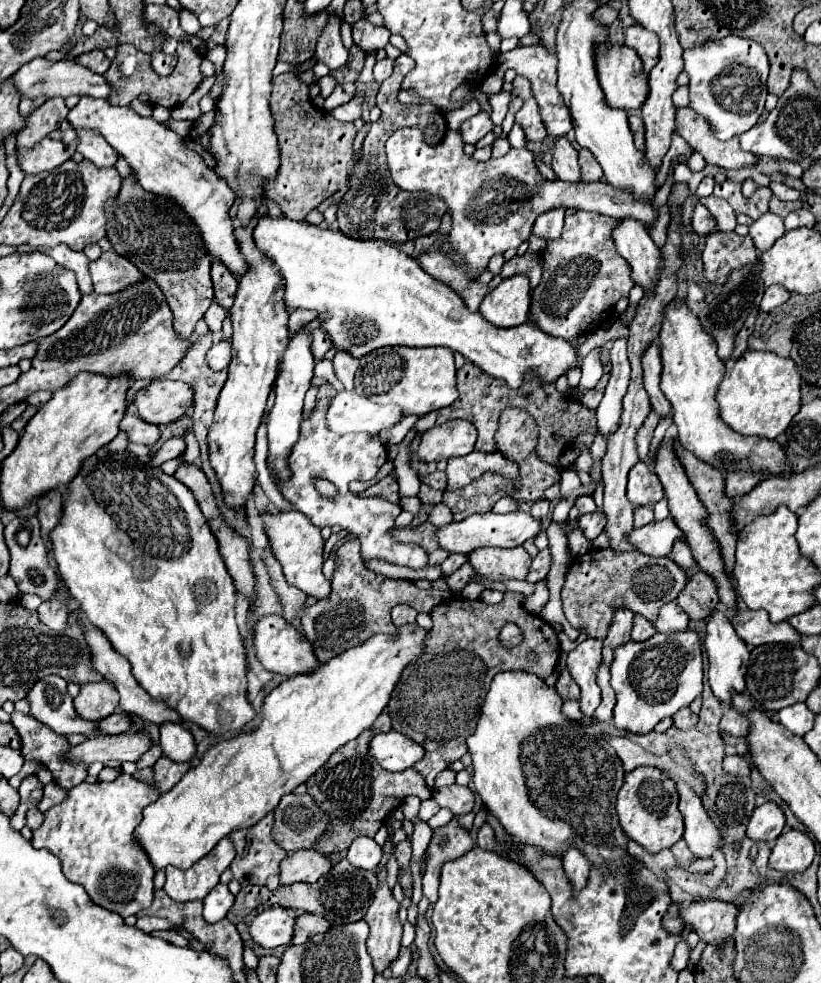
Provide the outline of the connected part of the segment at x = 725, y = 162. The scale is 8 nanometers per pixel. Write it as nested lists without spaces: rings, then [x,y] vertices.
[[[689,107],[677,109],[675,133],[679,133],[691,145],[691,149],[701,153],[703,159],[711,165],[719,165],[727,169],[741,169],[757,161],[753,153],[741,151],[737,137],[729,141],[719,141],[713,135],[709,123],[701,115],[693,113]]]

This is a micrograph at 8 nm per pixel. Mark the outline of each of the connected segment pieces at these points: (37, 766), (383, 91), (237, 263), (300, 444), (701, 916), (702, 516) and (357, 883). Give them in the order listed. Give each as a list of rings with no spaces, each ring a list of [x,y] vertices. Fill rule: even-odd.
[[[25,761],[23,769],[21,769],[15,777],[11,777],[11,779],[9,779],[11,787],[13,787],[13,789],[19,789],[19,783],[21,783],[27,775],[35,775],[35,773],[39,773],[41,769],[45,769],[45,765],[43,765],[43,763],[39,763],[39,761]]]
[[[401,55],[395,59],[395,69],[385,83],[381,83],[377,93],[377,107],[381,109],[379,121],[375,121],[363,141],[361,157],[353,165],[349,189],[343,195],[339,207],[337,207],[337,221],[339,231],[343,231],[349,237],[357,239],[383,239],[389,243],[405,243],[415,237],[429,235],[439,229],[441,217],[445,215],[447,207],[441,203],[441,199],[433,199],[429,195],[413,195],[403,189],[399,189],[387,169],[385,163],[385,141],[403,127],[419,127],[425,137],[433,137],[433,145],[441,143],[447,133],[447,123],[443,117],[443,111],[433,105],[403,105],[399,103],[397,95],[401,89],[403,77],[413,69],[413,59],[409,55]],[[429,201],[429,203],[427,203]]]
[[[83,95],[79,99],[79,103],[69,111],[67,121],[73,129],[99,131],[105,141],[115,147],[117,153],[129,163],[145,191],[173,201],[199,229],[199,235],[211,259],[221,261],[235,277],[241,277],[245,271],[249,271],[249,263],[237,245],[233,221],[229,217],[229,209],[235,201],[235,191],[227,185],[225,179],[207,167],[199,153],[187,147],[183,137],[179,137],[165,123],[157,123],[153,117],[137,115],[129,105],[119,107],[89,95]]]
[[[329,397],[319,399],[313,417],[309,421],[303,421],[301,425],[301,437],[295,443],[291,457],[289,457],[291,479],[281,487],[283,497],[291,501],[297,511],[307,515],[317,527],[323,527],[323,525],[347,527],[349,533],[361,541],[363,561],[383,559],[387,563],[405,565],[411,569],[423,569],[427,565],[427,553],[421,547],[397,543],[387,535],[387,531],[395,525],[395,517],[401,513],[401,507],[381,497],[363,499],[349,491],[351,481],[365,481],[377,475],[379,467],[387,461],[385,445],[379,441],[377,435],[369,435],[369,433],[349,433],[349,435],[331,433],[325,423],[327,403],[329,403]],[[313,477],[323,477],[323,479],[333,481],[339,489],[337,497],[333,499],[321,497],[313,487]]]
[[[697,899],[679,905],[679,917],[685,927],[693,929],[699,939],[709,945],[721,947],[735,933],[735,919],[739,907],[719,899]]]
[[[673,439],[665,441],[659,451],[657,451],[657,459],[655,459],[655,469],[653,469],[659,477],[659,481],[663,483],[665,489],[665,499],[669,501],[669,513],[673,517],[673,521],[677,521],[677,527],[685,533],[685,539],[693,551],[693,559],[697,561],[697,567],[701,571],[705,571],[707,575],[713,577],[715,585],[717,585],[717,593],[721,603],[727,607],[727,615],[733,617],[737,615],[739,607],[737,607],[737,593],[733,591],[733,583],[729,579],[729,575],[725,573],[725,563],[721,557],[721,547],[717,545],[717,539],[711,535],[711,529],[707,525],[707,509],[703,507],[703,503],[697,499],[697,493],[693,491],[693,485],[689,483],[681,463],[677,463],[675,455],[673,455]]]
[[[343,859],[339,861],[329,875],[321,877],[315,883],[293,883],[293,885],[279,885],[275,891],[269,891],[267,887],[259,887],[259,885],[247,885],[237,893],[235,905],[231,907],[231,911],[227,914],[227,919],[231,923],[241,923],[243,917],[247,917],[253,909],[257,909],[259,905],[263,907],[273,907],[273,905],[281,905],[281,907],[291,907],[291,909],[303,909],[307,913],[315,913],[321,915],[325,919],[329,919],[331,923],[355,923],[359,921],[369,903],[373,901],[373,891],[377,887],[377,877],[373,871],[365,871],[365,869],[351,869],[351,865]]]

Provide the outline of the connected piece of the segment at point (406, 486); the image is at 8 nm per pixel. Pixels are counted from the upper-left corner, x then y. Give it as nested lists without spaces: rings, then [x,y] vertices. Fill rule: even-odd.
[[[411,429],[409,435],[403,439],[397,457],[395,457],[395,469],[397,469],[397,483],[399,483],[399,493],[407,495],[407,497],[417,497],[419,495],[419,477],[411,471],[409,467],[409,455],[407,455],[407,445],[412,442],[415,437],[415,431]]]

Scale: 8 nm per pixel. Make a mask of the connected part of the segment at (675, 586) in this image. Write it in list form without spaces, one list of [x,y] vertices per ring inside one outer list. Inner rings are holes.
[[[567,523],[565,533],[571,547],[571,555],[573,557],[581,555],[581,557],[577,557],[571,563],[565,575],[565,585],[561,591],[563,611],[571,627],[577,629],[579,633],[585,633],[587,637],[603,641],[607,637],[607,629],[613,621],[615,611],[621,607],[631,609],[633,613],[643,615],[647,621],[655,623],[659,609],[665,603],[675,601],[675,597],[687,583],[689,575],[681,571],[681,567],[669,557],[651,557],[651,555],[641,555],[639,551],[619,553],[615,549],[589,551],[591,541],[587,541],[587,537],[575,523]]]

